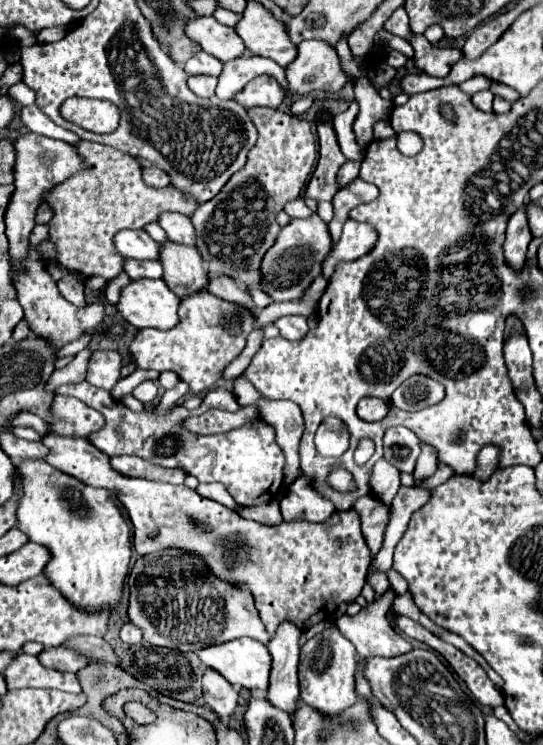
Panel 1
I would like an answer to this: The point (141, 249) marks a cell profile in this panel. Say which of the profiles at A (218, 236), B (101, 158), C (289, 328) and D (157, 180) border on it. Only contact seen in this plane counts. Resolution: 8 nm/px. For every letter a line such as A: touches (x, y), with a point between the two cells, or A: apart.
A: apart
B: touches (115, 236)
C: apart
D: apart

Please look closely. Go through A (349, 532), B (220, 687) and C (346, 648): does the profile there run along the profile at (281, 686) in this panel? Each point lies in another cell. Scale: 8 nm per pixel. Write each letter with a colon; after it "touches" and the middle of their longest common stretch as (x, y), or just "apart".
A: touches (288, 622)
B: apart
C: touches (297, 672)

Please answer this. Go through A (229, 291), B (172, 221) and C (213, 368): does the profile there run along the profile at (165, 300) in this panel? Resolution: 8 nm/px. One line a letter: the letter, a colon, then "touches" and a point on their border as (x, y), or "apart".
A: apart
B: apart
C: touches (169, 328)

